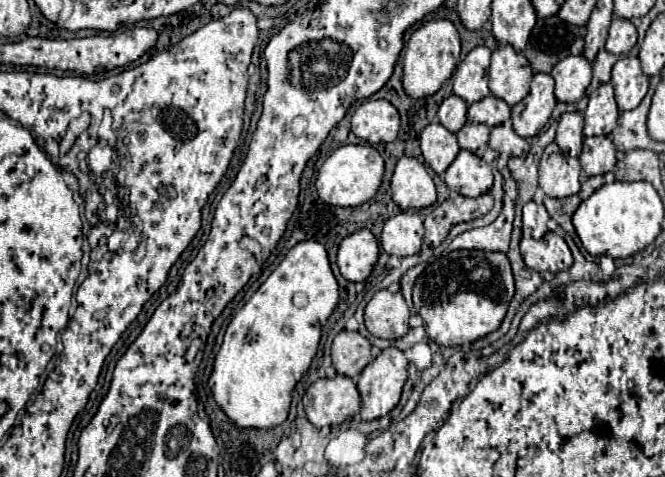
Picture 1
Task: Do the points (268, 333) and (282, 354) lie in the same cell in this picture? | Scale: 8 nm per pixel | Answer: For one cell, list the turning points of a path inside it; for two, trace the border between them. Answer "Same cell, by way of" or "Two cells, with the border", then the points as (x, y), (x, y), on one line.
Same cell, by way of (279, 344)

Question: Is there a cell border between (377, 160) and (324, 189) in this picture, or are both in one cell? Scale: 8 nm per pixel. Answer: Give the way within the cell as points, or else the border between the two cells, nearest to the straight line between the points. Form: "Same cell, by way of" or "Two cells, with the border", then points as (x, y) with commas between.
Same cell, by way of (327, 186)

